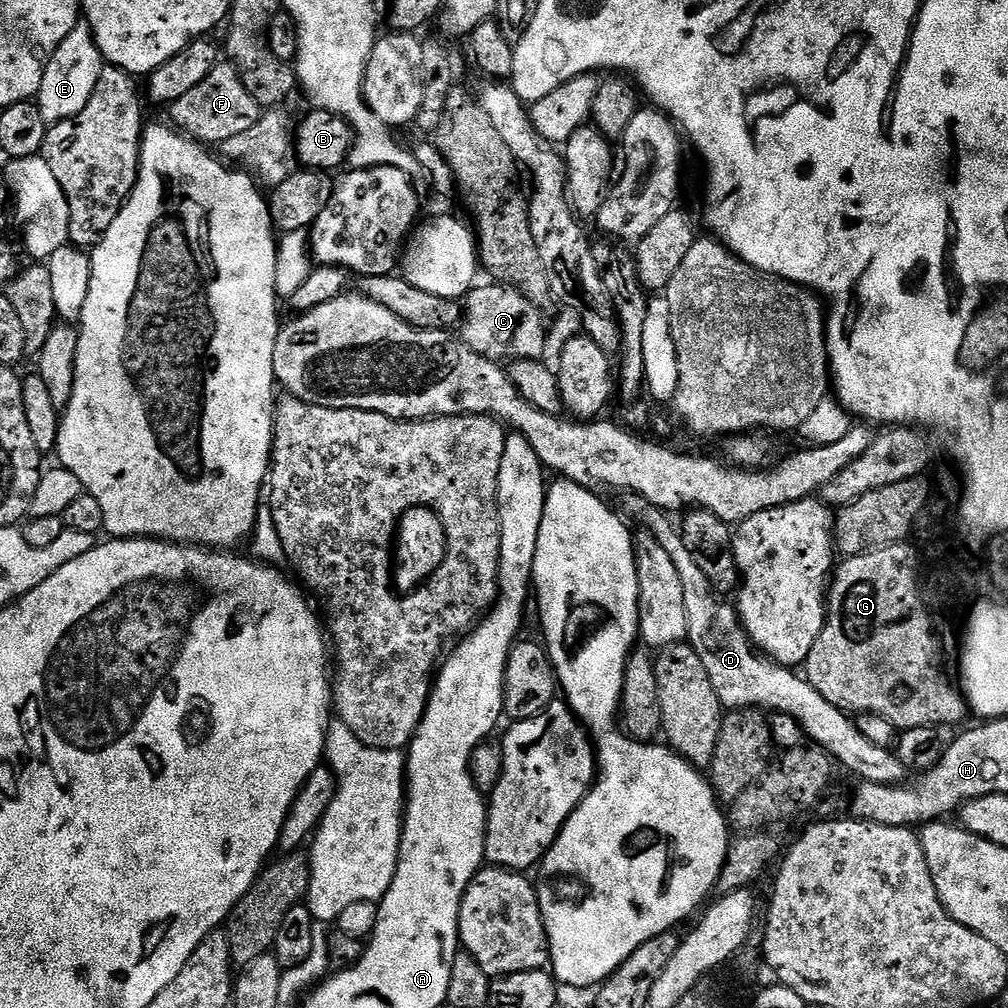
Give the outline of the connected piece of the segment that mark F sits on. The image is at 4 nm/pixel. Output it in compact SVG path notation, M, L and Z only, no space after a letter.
M221 62L206 74L203 82L198 82L198 86L193 86L183 98L178 98L178 102L167 105L166 112L171 127L177 132L183 132L198 144L219 146L226 142L226 138L234 138L250 130L250 126L258 122L262 109L254 98L250 98L246 86L242 86L242 78L238 78L231 62Z

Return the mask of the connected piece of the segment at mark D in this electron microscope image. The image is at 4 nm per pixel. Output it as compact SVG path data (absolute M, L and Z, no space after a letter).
M636 492L623 493L625 517L633 516L670 554L674 567L678 569L678 578L682 578L682 598L686 602L686 622L688 623L687 643L702 658L702 666L706 666L706 674L710 674L710 682L714 685L714 694L718 694L721 705L725 709L759 708L769 713L781 712L790 714L802 726L805 737L815 747L823 748L832 755L833 761L844 768L849 768L861 781L869 784L902 784L909 779L910 769L898 762L895 751L874 746L866 734L854 723L849 713L838 706L826 702L814 686L806 678L801 678L793 669L769 660L761 654L748 636L744 625L740 623L740 613L735 607L727 604L710 586L710 580L702 569L694 562L690 550L686 550L686 542L682 542L677 521L669 513L658 506L646 502Z

